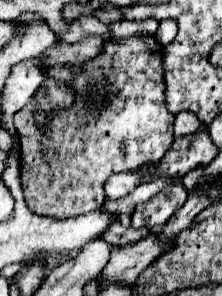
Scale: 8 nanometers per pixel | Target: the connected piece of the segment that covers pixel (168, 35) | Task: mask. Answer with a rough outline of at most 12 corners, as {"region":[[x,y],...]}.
{"region":[[174,19],[160,21],[156,39],[168,45],[176,37],[178,23]]}

